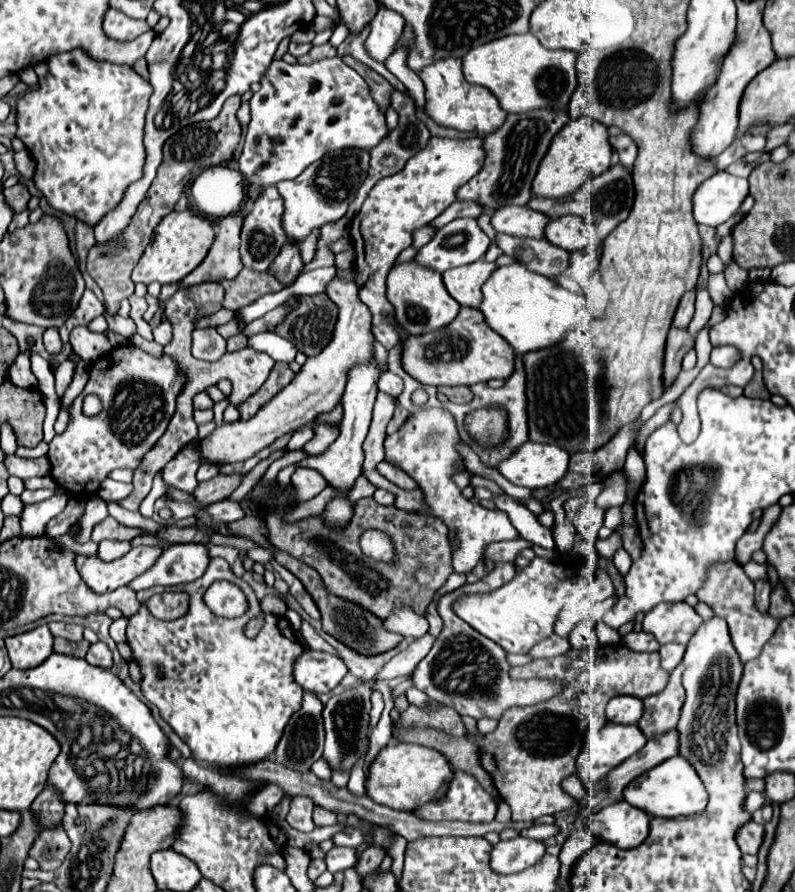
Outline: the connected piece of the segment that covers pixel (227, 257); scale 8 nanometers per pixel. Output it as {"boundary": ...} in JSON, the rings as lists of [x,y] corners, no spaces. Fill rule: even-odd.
{"boundary":[[[239,210],[233,216],[225,216],[225,220],[219,222],[219,232],[207,258],[197,266],[197,270],[193,270],[189,276],[185,276],[179,282],[181,288],[201,284],[201,282],[231,280],[239,274],[239,270],[243,268],[239,258],[241,216],[243,216],[243,210]]]}

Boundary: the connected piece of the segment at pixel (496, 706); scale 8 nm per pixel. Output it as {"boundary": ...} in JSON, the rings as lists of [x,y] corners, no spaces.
{"boundary":[[[497,562],[495,568],[483,576],[481,580],[473,584],[463,584],[461,588],[453,590],[451,594],[443,594],[437,600],[437,612],[443,618],[443,630],[439,638],[435,640],[429,654],[417,664],[417,670],[413,672],[413,684],[429,696],[429,700],[441,702],[459,714],[473,716],[475,720],[489,716],[499,718],[501,712],[505,712],[511,706],[531,706],[537,702],[551,700],[563,692],[561,680],[511,680],[509,678],[509,664],[505,660],[505,652],[497,648],[491,640],[481,636],[479,632],[473,632],[469,624],[461,624],[461,618],[453,612],[453,596],[459,596],[461,592],[489,592],[493,588],[499,588],[501,584],[507,584],[517,574],[517,568],[513,562]]]}

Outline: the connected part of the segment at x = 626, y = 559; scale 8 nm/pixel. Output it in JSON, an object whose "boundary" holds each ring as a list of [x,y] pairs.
{"boundary":[[[624,548],[619,549],[613,558],[613,562],[619,573],[624,577],[631,565],[632,565],[632,560],[629,554],[624,550]]]}

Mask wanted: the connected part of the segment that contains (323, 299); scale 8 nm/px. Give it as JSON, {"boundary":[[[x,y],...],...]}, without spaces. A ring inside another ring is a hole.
{"boundary":[[[325,292],[313,294],[313,296],[301,296],[297,308],[277,326],[277,334],[289,340],[291,344],[295,344],[297,350],[303,352],[305,356],[317,356],[333,338],[337,314],[339,314],[337,304]]]}

